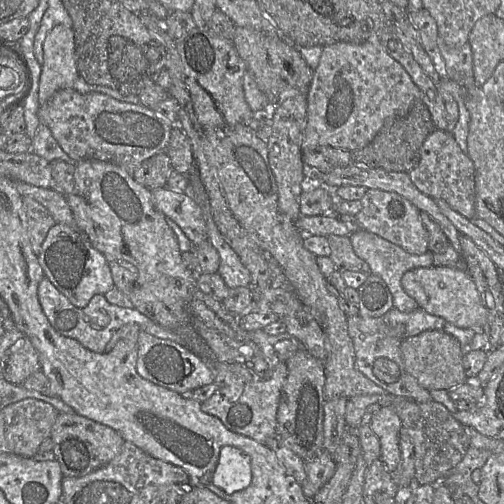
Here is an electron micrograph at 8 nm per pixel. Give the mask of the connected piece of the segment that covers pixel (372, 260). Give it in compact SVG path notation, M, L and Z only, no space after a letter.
M363 229L352 232L349 237L355 254L360 259L367 262L370 267L370 273L379 276L386 283L393 297L394 307L404 313L411 312L419 308L417 302L404 291L401 279L409 270L421 267L432 267L434 253L427 251L422 255L410 254L402 247L383 239L377 234Z

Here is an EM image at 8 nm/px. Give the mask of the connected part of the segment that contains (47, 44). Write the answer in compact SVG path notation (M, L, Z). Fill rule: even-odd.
M62 24L50 29L43 43L43 58L39 80L39 105L47 102L59 90L72 89L79 77L73 29Z

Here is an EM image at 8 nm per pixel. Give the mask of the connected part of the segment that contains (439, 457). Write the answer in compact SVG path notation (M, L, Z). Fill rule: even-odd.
M403 397L394 398L394 406L401 419L402 429L409 435L415 455L415 485L438 485L463 459L470 440L464 426L447 408L433 400L417 403Z

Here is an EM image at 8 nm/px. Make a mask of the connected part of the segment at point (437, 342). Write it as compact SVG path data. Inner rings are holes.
M427 330L417 336L405 338L401 343L401 354L406 371L420 386L429 391L449 391L468 381L463 366L465 351L456 338L443 330Z

